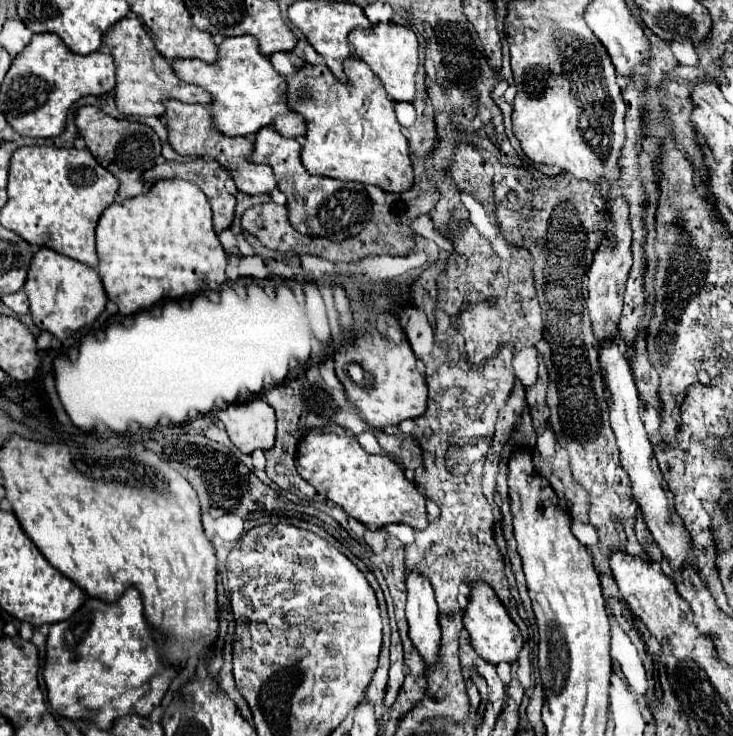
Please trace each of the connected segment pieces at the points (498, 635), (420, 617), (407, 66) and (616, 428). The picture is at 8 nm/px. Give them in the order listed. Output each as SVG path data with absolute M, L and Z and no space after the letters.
M483 582L473 584L471 602L463 614L463 624L469 630L471 646L483 660L487 660L491 664L499 664L499 662L511 664L511 662L519 660L519 652L523 648L523 636L521 636L517 624L507 614L501 600L497 598L497 594L487 584L483 584Z
M415 570L407 574L407 622L409 638L419 650L423 662L431 668L437 666L441 648L439 608L431 584Z
M375 24L373 28L355 28L349 32L349 42L353 44L355 54L367 62L373 72L379 74L387 94L395 102L413 102L415 100L415 76L419 68L419 40L411 28L395 24Z
M605 338L601 342L599 348L599 364L601 364L601 374L603 374L603 382L605 382L605 390L609 394L609 410L611 410L611 428L617 436L617 446L621 450L621 464L625 468L625 472L631 478L633 484L633 494L645 514L647 526L655 538L655 542L659 544L663 556L669 560L671 564L671 578L675 582L683 582L683 570L685 568L693 568L695 572L701 572L697 566L697 556L695 556L695 548L693 542L689 540L691 536L687 534L681 518L675 514L673 508L673 494L667 486L667 482L661 476L661 470L657 466L657 458L653 454L653 444L647 438L647 430L641 422L641 398L633 380L633 372L629 366L629 358L627 354L623 354L619 350L619 344L613 338Z

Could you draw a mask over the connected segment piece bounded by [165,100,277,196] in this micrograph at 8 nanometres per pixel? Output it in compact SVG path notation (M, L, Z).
M177 100L165 102L165 118L167 118L167 130L169 130L169 142L171 146L183 154L183 156L195 156L205 160L217 160L221 166L225 166L235 180L235 186L245 194L269 194L277 188L275 174L269 164L255 164L249 160L249 154L253 154L253 140L245 136L225 136L221 134L215 124L211 110L203 104L181 104Z

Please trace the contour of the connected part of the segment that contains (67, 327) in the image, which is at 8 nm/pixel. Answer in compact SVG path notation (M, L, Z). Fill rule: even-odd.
M39 248L35 252L23 290L29 296L35 324L59 340L73 336L85 326L91 326L107 306L107 294L99 272L49 248Z

